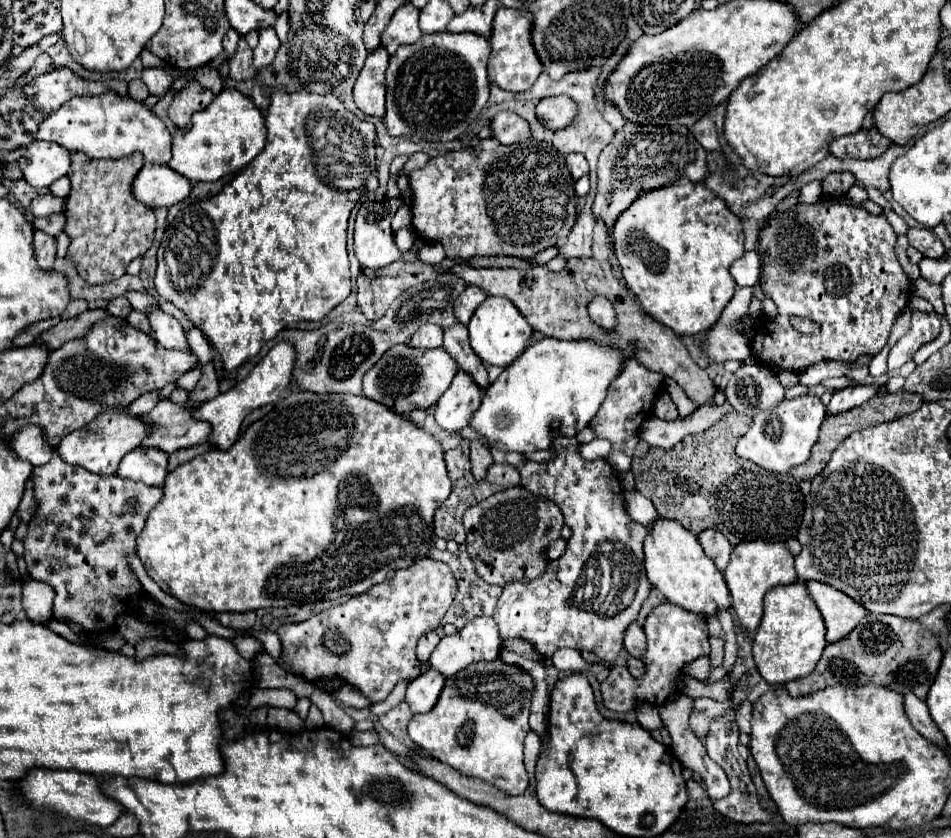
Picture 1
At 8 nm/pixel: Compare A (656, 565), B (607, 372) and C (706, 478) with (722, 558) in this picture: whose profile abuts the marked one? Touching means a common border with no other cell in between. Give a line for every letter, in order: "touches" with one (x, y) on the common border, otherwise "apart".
A: touches (707, 555)
B: apart
C: touches (719, 531)

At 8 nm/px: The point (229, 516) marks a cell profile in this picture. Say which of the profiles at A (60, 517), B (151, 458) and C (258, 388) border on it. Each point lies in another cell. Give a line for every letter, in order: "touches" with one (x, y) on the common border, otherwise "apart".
A: touches (145, 520)
B: touches (165, 478)
C: touches (231, 446)

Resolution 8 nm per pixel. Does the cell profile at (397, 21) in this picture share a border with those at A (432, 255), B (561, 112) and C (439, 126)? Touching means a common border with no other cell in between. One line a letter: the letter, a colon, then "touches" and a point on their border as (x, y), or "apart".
A: apart
B: apart
C: touches (407, 43)

